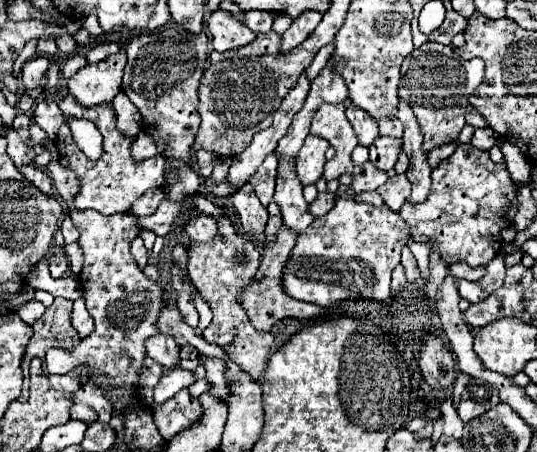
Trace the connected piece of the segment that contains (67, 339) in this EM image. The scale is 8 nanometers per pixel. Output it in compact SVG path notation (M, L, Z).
M56 297L54 303L46 309L46 313L32 325L34 335L26 347L24 359L22 359L22 371L24 371L24 387L20 401L28 399L28 363L32 357L44 359L46 349L58 347L58 349L72 349L80 341L78 331L70 323L72 315L72 301L64 297Z

